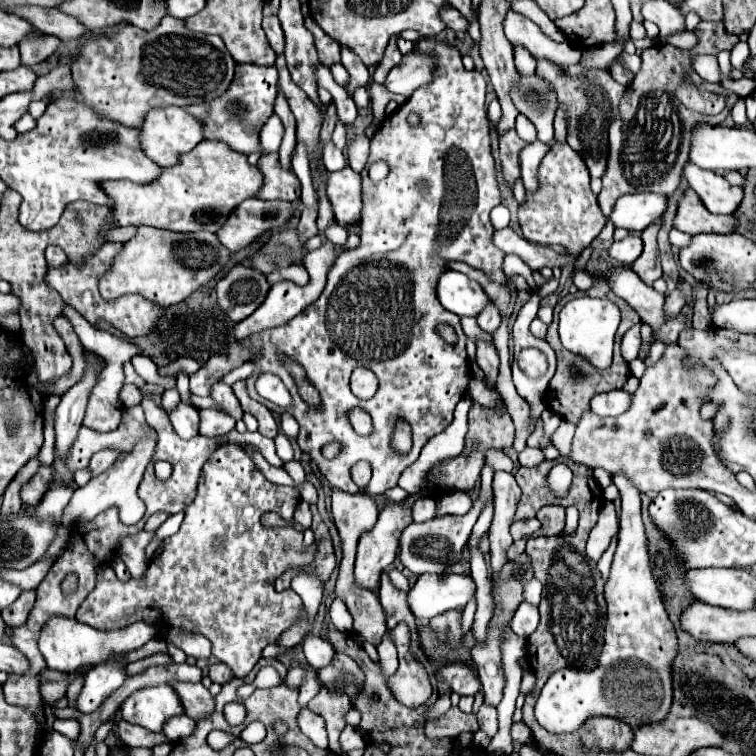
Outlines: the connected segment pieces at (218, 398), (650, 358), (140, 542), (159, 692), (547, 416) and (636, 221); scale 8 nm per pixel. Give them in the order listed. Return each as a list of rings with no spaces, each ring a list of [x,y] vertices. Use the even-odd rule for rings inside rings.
[[[217,382],[217,384],[213,386],[213,390],[211,390],[211,398],[213,398],[219,406],[223,406],[225,410],[229,410],[229,414],[231,414],[235,420],[241,420],[243,410],[241,410],[241,404],[239,404],[239,400],[237,400],[237,396],[233,394],[233,390],[231,390],[229,384]]]
[[[653,342],[653,346],[651,346],[651,350],[649,350],[649,354],[647,354],[647,358],[645,358],[645,366],[653,366],[661,356],[663,356],[663,352],[665,352],[665,346],[663,346],[663,342]]]
[[[141,530],[135,536],[129,536],[121,542],[119,556],[125,562],[127,570],[131,572],[131,578],[141,578],[145,568],[147,568],[147,558],[145,558],[145,546],[151,542],[155,536],[155,530]]]
[[[167,684],[149,686],[149,688],[141,688],[139,692],[133,692],[121,704],[119,710],[127,722],[139,724],[151,732],[161,732],[165,720],[183,714],[175,690]]]
[[[549,408],[543,411],[541,417],[544,424],[544,434],[546,437],[551,437],[561,423],[562,418]]]
[[[629,194],[621,196],[611,214],[609,220],[615,224],[615,228],[625,228],[631,232],[641,232],[647,228],[657,216],[661,216],[667,208],[667,200],[657,194]]]

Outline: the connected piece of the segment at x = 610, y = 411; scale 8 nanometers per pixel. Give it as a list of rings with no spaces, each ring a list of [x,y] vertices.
[[[613,390],[605,394],[597,394],[591,400],[591,410],[599,416],[619,416],[629,410],[631,394],[625,390]]]

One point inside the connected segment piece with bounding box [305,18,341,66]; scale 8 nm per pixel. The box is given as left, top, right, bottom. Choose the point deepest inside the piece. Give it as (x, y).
(329, 51)

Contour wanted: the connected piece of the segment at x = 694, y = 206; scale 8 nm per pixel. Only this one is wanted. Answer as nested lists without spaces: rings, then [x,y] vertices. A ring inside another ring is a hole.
[[[687,188],[677,204],[677,214],[673,220],[673,228],[687,232],[687,234],[701,234],[701,232],[717,232],[727,234],[735,230],[735,218],[733,216],[721,216],[709,212],[703,202],[697,198],[697,194]]]

